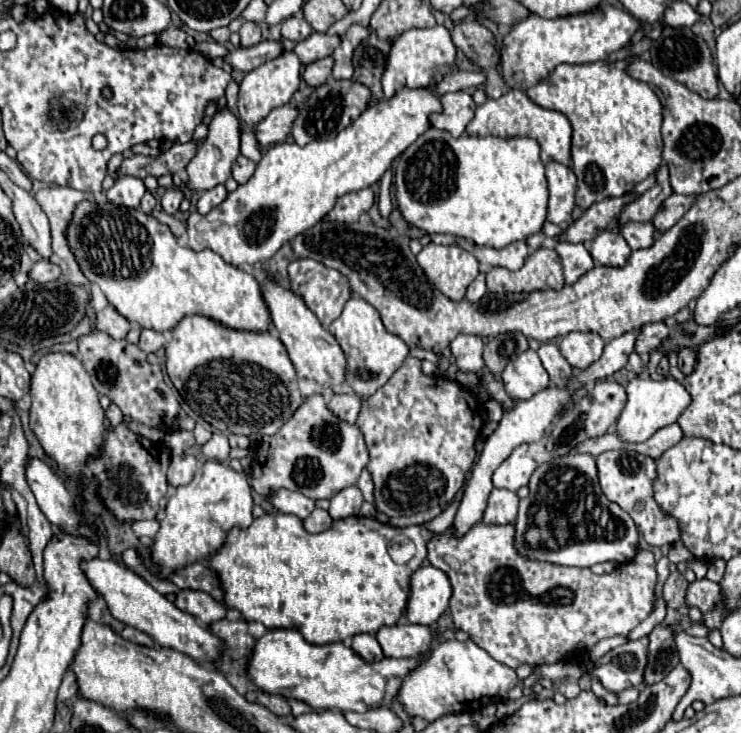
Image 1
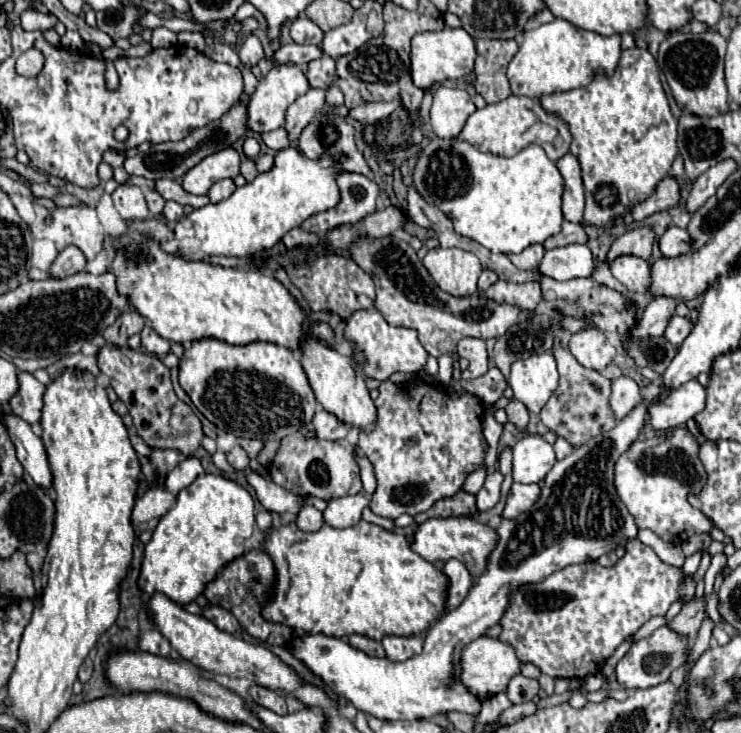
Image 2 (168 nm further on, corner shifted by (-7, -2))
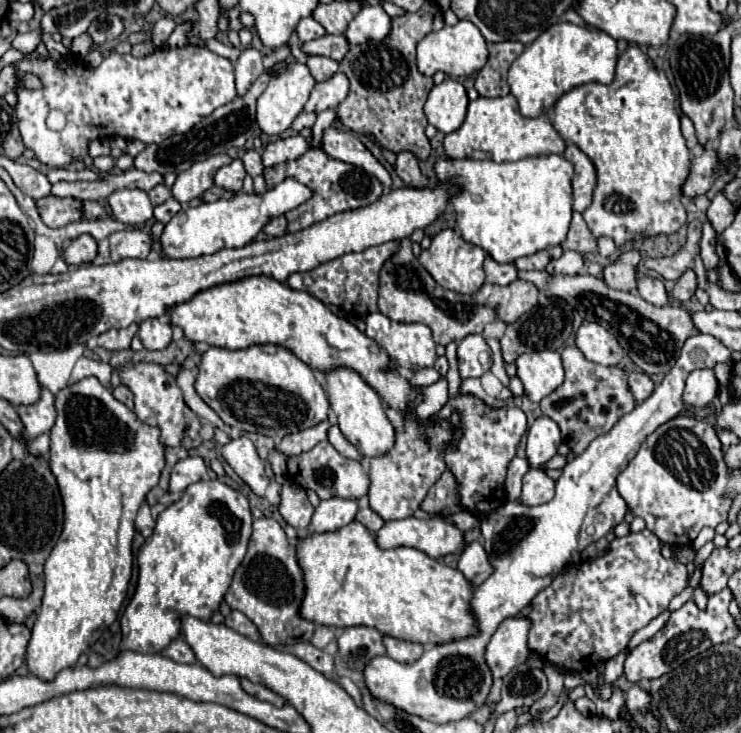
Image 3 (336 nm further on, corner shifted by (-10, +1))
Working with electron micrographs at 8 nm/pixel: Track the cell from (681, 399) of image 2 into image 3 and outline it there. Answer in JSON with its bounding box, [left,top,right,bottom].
[683,368,719,408]

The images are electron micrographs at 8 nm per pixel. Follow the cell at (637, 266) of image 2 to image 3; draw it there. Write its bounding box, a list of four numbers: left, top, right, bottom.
[637,274,669,306]

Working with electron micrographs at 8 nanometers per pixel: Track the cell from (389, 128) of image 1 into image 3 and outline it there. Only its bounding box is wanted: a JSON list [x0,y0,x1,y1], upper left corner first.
[159,178,311,258]

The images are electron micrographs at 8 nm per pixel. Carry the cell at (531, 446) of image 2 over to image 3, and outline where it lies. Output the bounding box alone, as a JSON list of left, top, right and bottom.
[527,416,561,468]

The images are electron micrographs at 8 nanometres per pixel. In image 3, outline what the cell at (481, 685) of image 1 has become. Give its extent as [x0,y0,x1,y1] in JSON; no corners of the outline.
[485,618,531,678]

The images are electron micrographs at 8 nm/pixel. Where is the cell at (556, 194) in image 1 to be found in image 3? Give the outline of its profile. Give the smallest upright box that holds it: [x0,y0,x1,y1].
[565,144,597,212]

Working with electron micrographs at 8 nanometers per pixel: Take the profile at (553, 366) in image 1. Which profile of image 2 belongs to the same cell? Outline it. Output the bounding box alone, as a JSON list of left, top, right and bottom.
[540,347,616,447]

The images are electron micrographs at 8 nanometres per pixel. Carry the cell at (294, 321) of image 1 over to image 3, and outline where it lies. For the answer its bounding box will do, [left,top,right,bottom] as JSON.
[325,368,395,458]

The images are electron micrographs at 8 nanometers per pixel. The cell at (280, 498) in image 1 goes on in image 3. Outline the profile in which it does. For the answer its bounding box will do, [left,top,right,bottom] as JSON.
[217,436,269,496]

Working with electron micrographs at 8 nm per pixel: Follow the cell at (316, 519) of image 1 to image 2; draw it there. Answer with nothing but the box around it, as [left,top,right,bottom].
[296,505,324,531]

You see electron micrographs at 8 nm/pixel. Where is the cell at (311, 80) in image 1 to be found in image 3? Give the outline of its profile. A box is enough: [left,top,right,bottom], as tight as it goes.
[307,56,339,82]

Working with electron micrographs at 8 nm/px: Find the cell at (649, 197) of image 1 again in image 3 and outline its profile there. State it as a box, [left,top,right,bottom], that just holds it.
[605,250,639,292]

